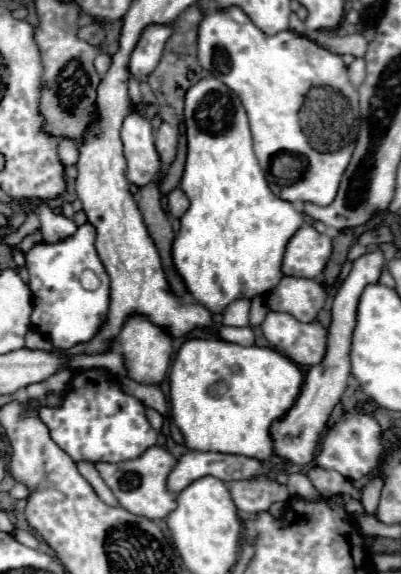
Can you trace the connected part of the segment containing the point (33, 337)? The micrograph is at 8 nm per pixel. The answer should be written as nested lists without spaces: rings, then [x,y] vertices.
[[[30,330],[30,332],[26,334],[26,344],[24,344],[24,348],[28,348],[28,350],[52,350],[52,344],[50,344],[40,332]]]

